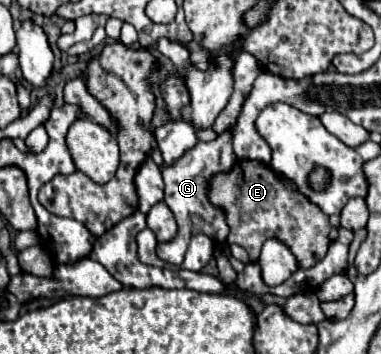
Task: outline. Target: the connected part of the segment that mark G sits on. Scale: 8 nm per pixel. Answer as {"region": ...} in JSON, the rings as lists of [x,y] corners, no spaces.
{"region":[[[224,131],[222,135],[218,135],[216,141],[212,143],[202,143],[198,141],[194,149],[190,149],[178,163],[174,163],[174,167],[166,167],[162,169],[162,177],[164,177],[164,203],[172,209],[176,221],[178,221],[178,233],[176,239],[172,239],[170,243],[158,243],[156,253],[160,259],[172,263],[172,265],[180,265],[188,247],[188,239],[196,233],[204,233],[208,235],[214,243],[222,245],[230,233],[230,227],[226,223],[226,213],[224,209],[216,207],[210,203],[208,199],[208,187],[210,187],[210,179],[218,173],[230,173],[232,167],[236,163],[234,151],[232,151],[232,133]]]}

